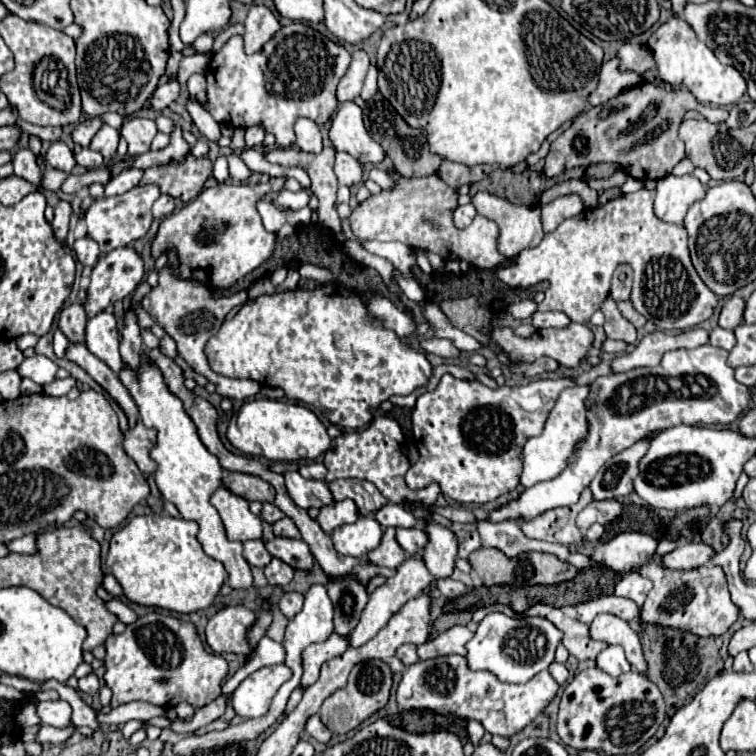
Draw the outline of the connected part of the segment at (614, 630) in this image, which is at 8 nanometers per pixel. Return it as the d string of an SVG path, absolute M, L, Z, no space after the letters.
M600 613L592 623L590 623L590 637L594 641L604 641L608 645L620 645L626 651L626 659L630 661L632 669L638 673L646 673L646 661L642 655L642 645L638 635L630 629L626 621L620 617L614 617L610 613Z

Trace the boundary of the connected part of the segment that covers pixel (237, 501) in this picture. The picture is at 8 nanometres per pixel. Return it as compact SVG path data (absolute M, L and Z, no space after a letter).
M222 485L214 491L210 503L220 513L230 541L244 543L250 539L262 539L262 519L248 509L248 501L244 497L230 493L230 489Z

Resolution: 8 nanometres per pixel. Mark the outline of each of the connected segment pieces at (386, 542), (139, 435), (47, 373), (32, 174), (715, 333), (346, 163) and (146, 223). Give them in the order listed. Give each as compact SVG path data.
M390 527L384 529L380 545L368 553L368 561L378 567L398 567L406 557L406 551L396 541L396 531Z
M136 421L134 427L124 431L124 451L136 461L138 469L144 471L146 475L156 471L156 465L150 457L154 437L156 437L154 429L146 429L140 421Z
M34 355L30 359L24 359L22 365L18 367L18 373L22 377L28 377L28 379L40 383L40 385L46 385L46 383L54 381L56 371L58 371L58 365L44 355Z
M30 149L16 151L16 155L12 159L12 165L14 165L14 175L16 177L22 177L30 183L40 183L40 167L36 165L36 155Z
M716 327L716 329L710 331L710 345L730 351L730 349L736 345L736 337L734 337L732 331L722 329L722 327Z
M336 153L336 163L334 163L334 173L338 177L340 185L356 185L362 181L362 165L358 165L358 161L354 161L354 157L350 157L350 153Z
M144 185L144 187L134 187L132 191L126 191L116 197L96 199L84 215L84 221L88 225L88 237L98 243L102 255L106 255L108 251L112 251L116 247L130 245L132 241L136 241L148 233L148 229L152 225L150 207L158 197L160 197L160 189L156 185Z

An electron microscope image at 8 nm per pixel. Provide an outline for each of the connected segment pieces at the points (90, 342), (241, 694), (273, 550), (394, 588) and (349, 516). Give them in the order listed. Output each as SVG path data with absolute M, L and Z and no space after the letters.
M102 311L92 317L86 325L86 347L100 357L114 373L122 369L122 357L118 351L120 335L116 329L116 319L110 311Z
M284 663L268 665L248 675L232 693L230 699L232 707L236 709L236 715L244 719L262 717L268 711L274 693L288 679L290 679L290 667L286 667Z
M274 537L270 541L264 541L264 545L272 557L282 559L284 563L292 565L294 569L310 569L314 563L310 547L302 539Z
M408 557L408 559L398 567L398 573L396 573L394 577L390 577L386 585L378 587L378 589L370 595L370 599L368 599L364 611L362 611L362 617L360 617L356 629L354 629L352 637L350 637L350 647L360 647L360 645L364 645L366 641L370 641L370 639L390 621L390 617L392 617L408 599L418 597L418 595L422 593L422 589L424 589L430 581L432 581L432 575L428 573L424 561L422 561L422 559L412 559L412 557Z
M336 501L334 505L322 507L316 521L320 523L320 527L326 533L332 533L336 527L354 523L358 517L360 517L360 513L358 513L358 505L354 505L354 501Z

